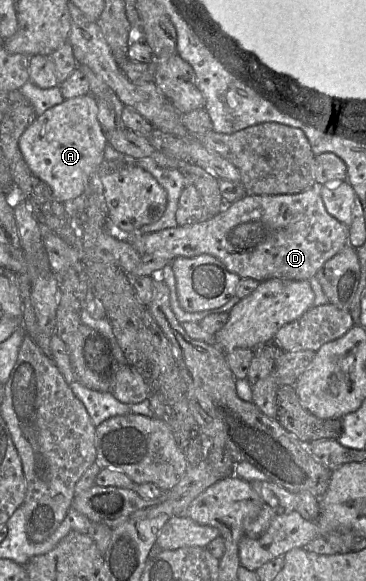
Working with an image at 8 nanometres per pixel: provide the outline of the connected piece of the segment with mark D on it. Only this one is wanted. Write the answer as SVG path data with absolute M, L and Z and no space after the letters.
M314 183L314 185L311 186L309 189L296 194L280 194L280 195L247 194L240 200L234 203L227 204L221 212L219 212L217 215L210 219L195 222L184 226L177 225L176 227L167 228L151 233L135 233L134 235L132 235L130 243L140 255L152 254L154 256L163 257L168 260L168 264L170 264L170 262L177 257L196 257L198 255L208 254L221 261L229 272L236 274L239 278L253 279L258 282L274 278L282 280L309 280L310 278L315 276L317 270L321 267L321 265L325 261L327 261L329 258L335 255L344 246L348 245L346 226L337 221L326 211L326 207L319 193L319 186L321 185Z

